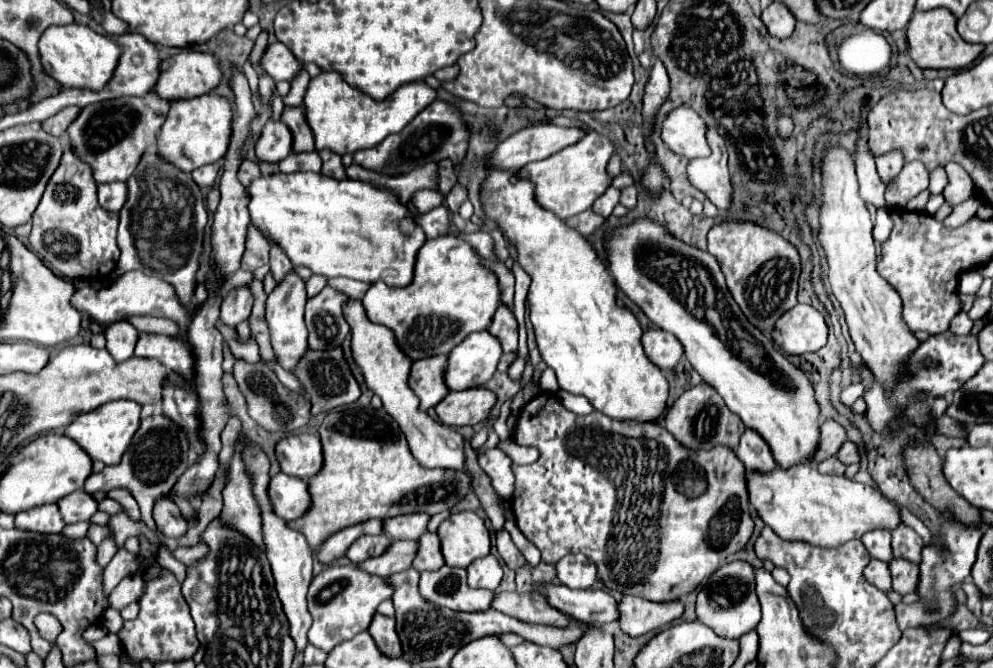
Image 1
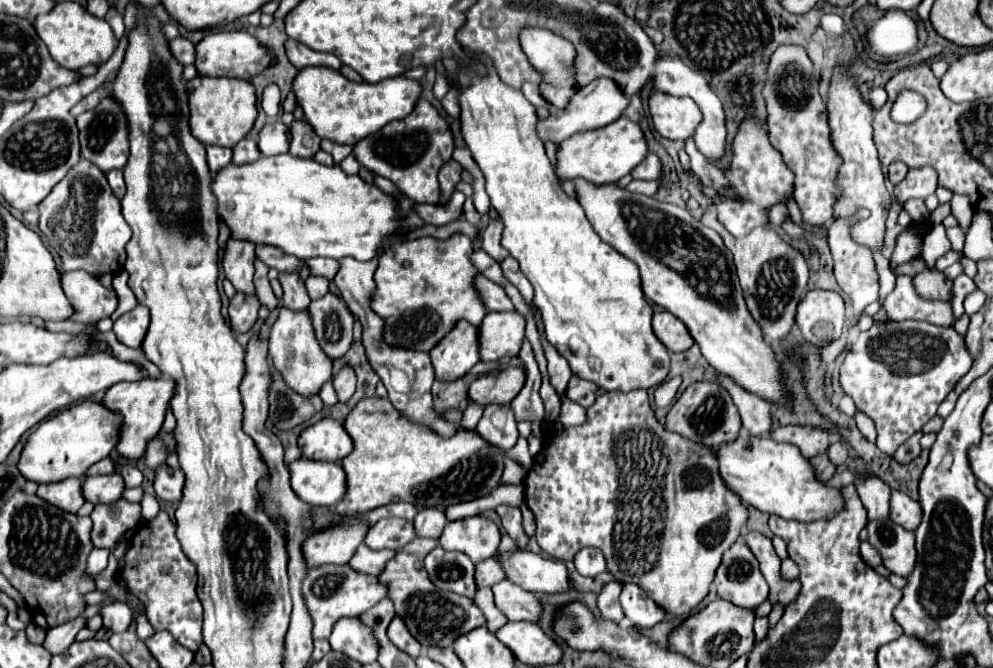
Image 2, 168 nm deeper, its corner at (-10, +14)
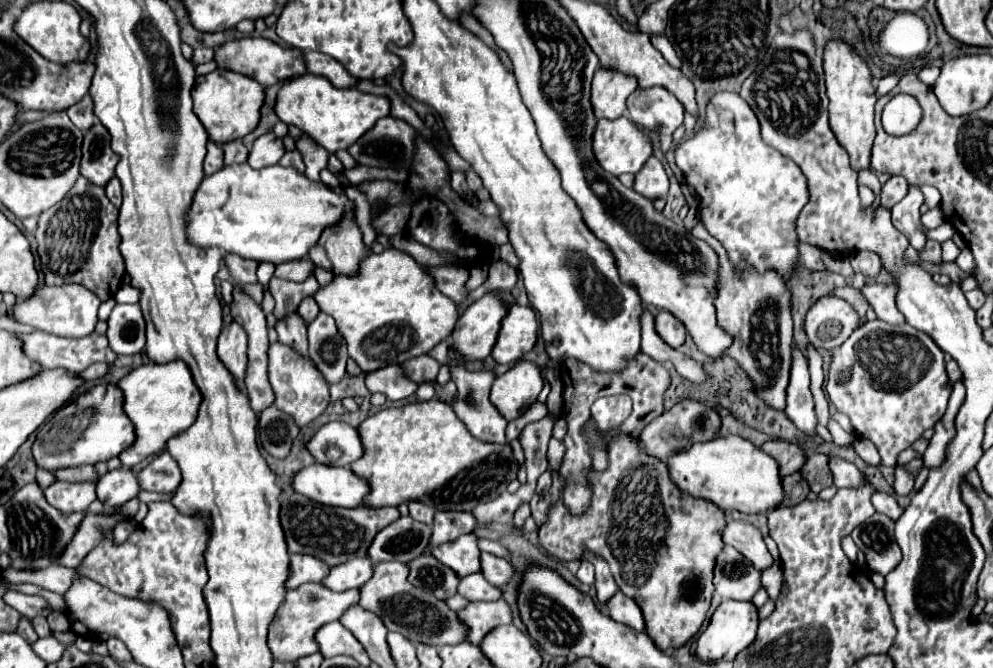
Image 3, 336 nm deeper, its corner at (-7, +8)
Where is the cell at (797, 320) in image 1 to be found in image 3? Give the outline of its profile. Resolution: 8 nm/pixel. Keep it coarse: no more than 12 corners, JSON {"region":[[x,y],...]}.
{"region":[[823,296],[805,314],[815,348],[833,350],[857,328],[855,310]]}

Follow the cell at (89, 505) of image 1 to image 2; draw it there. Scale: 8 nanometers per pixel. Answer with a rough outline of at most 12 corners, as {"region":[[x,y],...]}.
{"region":[[120,474],[92,476],[84,482],[84,498],[108,504],[122,498]]}

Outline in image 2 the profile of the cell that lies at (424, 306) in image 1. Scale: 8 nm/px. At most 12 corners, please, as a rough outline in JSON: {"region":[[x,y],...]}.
{"region":[[466,234],[392,244],[370,308],[394,348],[430,352],[486,310]]}

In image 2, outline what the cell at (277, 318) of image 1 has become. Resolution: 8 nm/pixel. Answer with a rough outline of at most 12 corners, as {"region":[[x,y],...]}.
{"region":[[280,308],[270,358],[288,388],[316,396],[332,360],[310,314]]}

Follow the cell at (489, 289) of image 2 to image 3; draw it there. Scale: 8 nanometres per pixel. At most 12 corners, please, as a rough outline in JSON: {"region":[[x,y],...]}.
{"region":[[461,266],[427,268],[437,288],[459,306],[469,298],[469,270]]}

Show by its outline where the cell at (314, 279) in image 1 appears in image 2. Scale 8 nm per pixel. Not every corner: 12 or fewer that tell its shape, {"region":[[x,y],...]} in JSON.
{"region":[[308,276],[306,290],[312,300],[328,292],[328,280]]}

